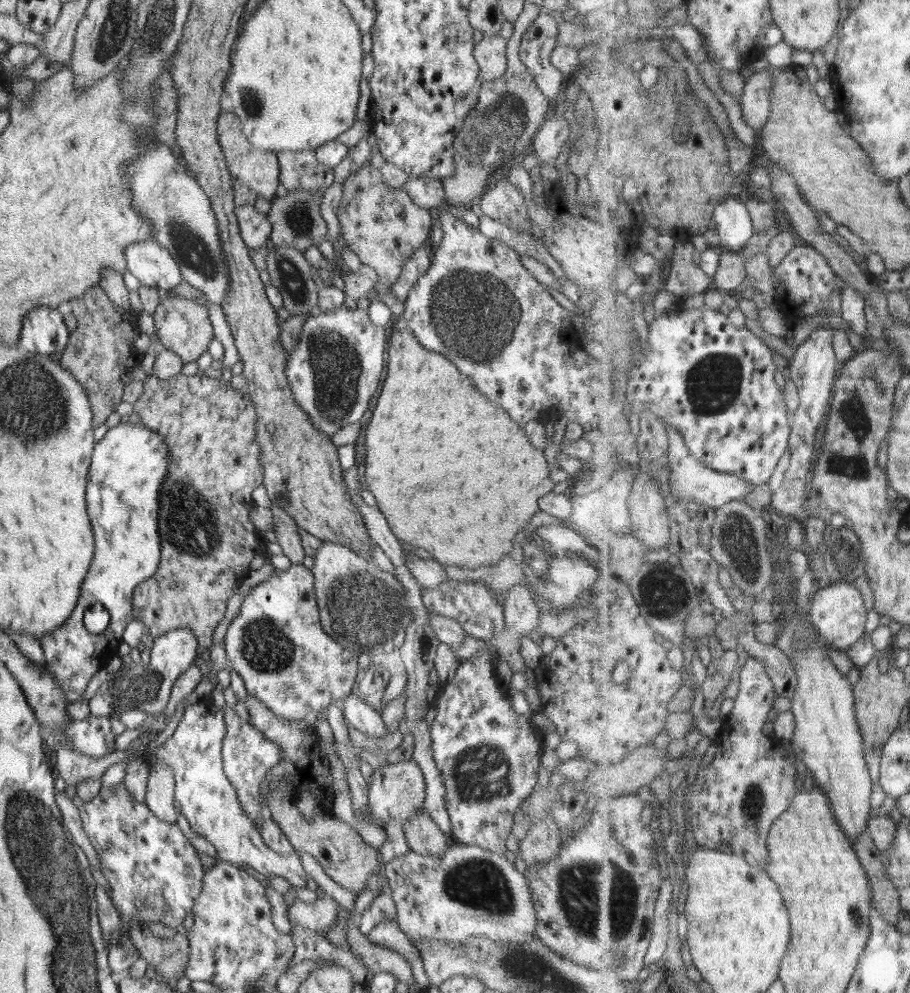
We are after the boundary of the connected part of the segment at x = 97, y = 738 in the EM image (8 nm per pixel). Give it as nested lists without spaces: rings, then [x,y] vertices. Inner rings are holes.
[[[88,715],[84,720],[72,720],[63,733],[74,749],[91,757],[102,758],[116,751],[116,735],[109,717]]]

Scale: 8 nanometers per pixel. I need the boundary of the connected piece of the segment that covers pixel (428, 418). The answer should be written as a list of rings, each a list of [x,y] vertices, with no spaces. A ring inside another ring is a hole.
[[[409,329],[391,333],[388,352],[390,376],[366,428],[368,470],[364,480],[369,491],[376,496],[391,532],[401,542],[426,548],[440,565],[465,568],[497,563],[512,550],[512,540],[518,530],[524,528],[522,524],[528,524],[538,512],[538,498],[551,492],[556,484],[546,454],[530,444],[523,427],[512,422],[500,406],[490,400],[474,400],[472,382],[466,382],[468,378],[460,374],[448,358],[426,350]],[[400,370],[418,376],[418,380],[424,382],[422,390],[398,390]]]

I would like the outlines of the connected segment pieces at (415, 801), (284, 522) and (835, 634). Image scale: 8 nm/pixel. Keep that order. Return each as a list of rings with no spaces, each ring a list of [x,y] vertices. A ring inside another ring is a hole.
[[[414,759],[387,764],[374,769],[372,782],[368,786],[369,803],[367,810],[369,815],[356,815],[360,823],[372,822],[372,825],[386,828],[388,821],[398,819],[400,822],[412,819],[416,813],[424,811],[424,799],[426,799],[426,782],[422,770]]]
[[[271,505],[271,511],[275,525],[272,532],[276,534],[283,554],[288,556],[291,564],[303,564],[302,561],[306,554],[302,540],[297,534],[297,524],[279,506]]]
[[[836,582],[828,588],[818,590],[818,596],[812,596],[809,610],[821,636],[833,648],[848,651],[868,634],[870,610],[864,593],[853,582]]]

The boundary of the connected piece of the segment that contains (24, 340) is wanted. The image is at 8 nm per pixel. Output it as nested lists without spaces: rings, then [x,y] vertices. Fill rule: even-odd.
[[[34,307],[24,316],[20,330],[20,346],[30,353],[62,354],[69,341],[68,328],[58,309]]]

